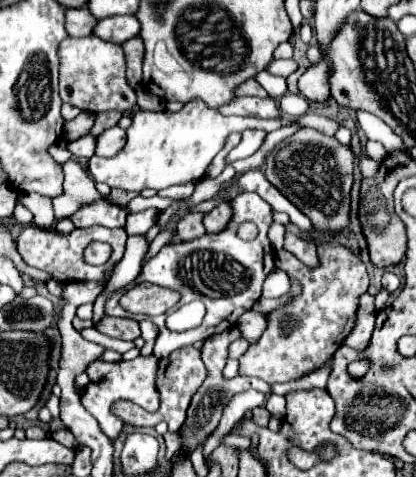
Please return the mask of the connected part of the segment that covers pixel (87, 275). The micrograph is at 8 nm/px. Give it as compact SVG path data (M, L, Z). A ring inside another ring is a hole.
M28 225L28 227L24 227L20 231L18 241L16 241L16 247L18 247L18 253L22 255L22 259L28 265L50 273L58 281L103 281L107 285L109 280L106 280L106 272L122 259L126 248L126 241L127 234L123 228L110 229L110 227L96 225L96 227L88 227L88 229L74 229L70 235L60 235L54 229L42 231L42 229L34 227L34 225ZM94 241L109 243L113 250L108 262L100 265L100 267L88 265L84 261L84 255L82 255L84 253L84 245L90 245Z

